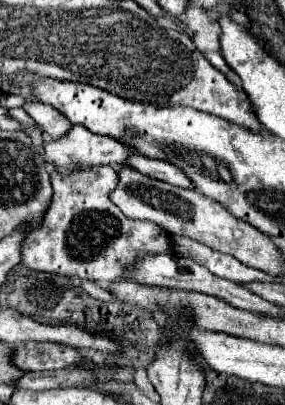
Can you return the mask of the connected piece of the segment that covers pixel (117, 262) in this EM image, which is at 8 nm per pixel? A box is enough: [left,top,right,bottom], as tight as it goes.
[22,166,170,282]

